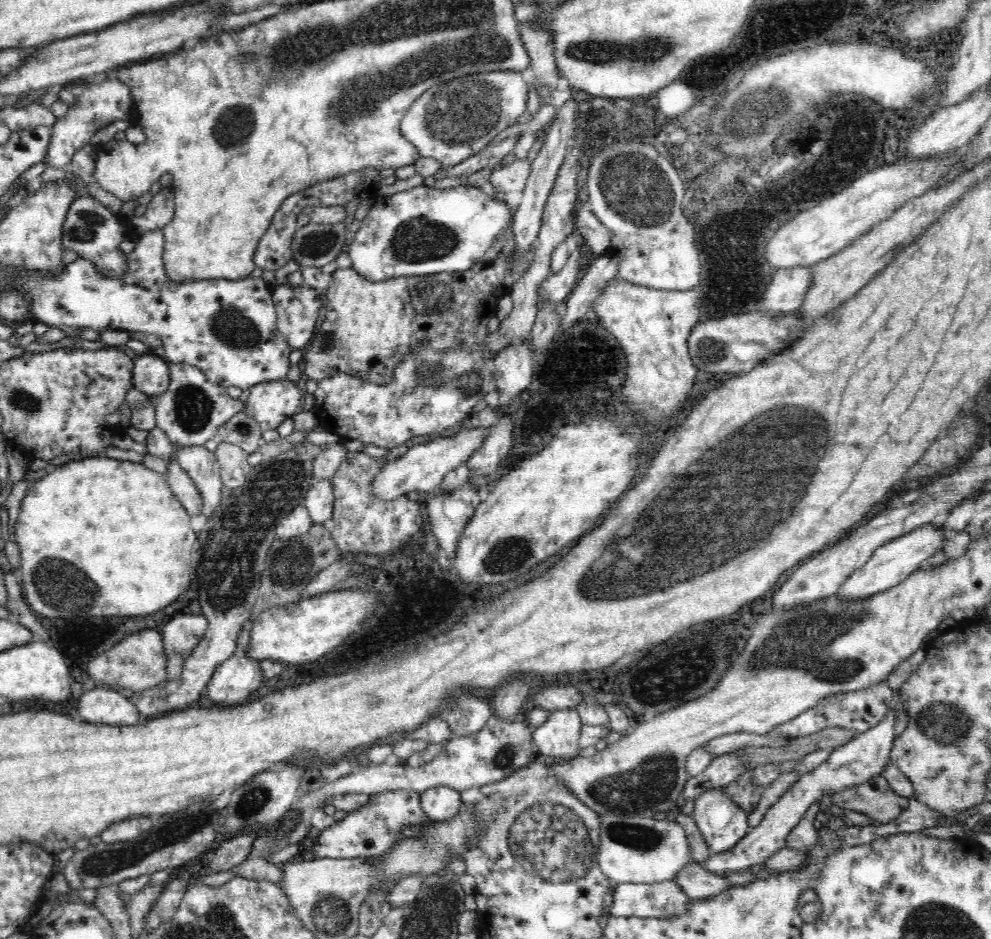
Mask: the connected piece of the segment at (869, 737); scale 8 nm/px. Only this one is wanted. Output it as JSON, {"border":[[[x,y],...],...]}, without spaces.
{"border":[[[894,707],[886,714],[882,722],[878,722],[874,728],[854,736],[850,742],[836,746],[830,756],[818,768],[812,772],[801,775],[797,780],[766,812],[758,826],[750,829],[741,841],[738,841],[732,849],[709,855],[706,862],[698,862],[706,871],[718,876],[724,876],[726,871],[746,871],[748,868],[763,863],[771,854],[786,847],[786,837],[790,831],[800,822],[804,813],[814,802],[818,802],[822,796],[832,799],[836,792],[848,790],[850,786],[858,786],[862,782],[868,782],[870,778],[883,774],[896,736],[896,711]]]}

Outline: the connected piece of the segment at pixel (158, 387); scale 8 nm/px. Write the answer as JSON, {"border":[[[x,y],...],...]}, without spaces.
{"border":[[[152,352],[137,356],[133,366],[133,388],[150,395],[162,395],[170,385],[169,363]]]}

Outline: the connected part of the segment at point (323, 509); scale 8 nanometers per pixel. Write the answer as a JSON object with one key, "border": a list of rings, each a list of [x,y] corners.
{"border":[[[331,478],[318,480],[307,492],[305,507],[313,524],[322,524],[333,518],[334,493]]]}

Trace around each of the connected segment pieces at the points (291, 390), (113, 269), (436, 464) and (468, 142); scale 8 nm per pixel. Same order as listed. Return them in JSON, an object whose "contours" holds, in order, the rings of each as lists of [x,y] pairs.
{"contours":[[[[287,377],[257,384],[251,389],[247,400],[246,415],[254,418],[263,432],[277,430],[284,420],[301,409],[303,391]]],[[[92,195],[75,198],[62,226],[62,248],[74,250],[80,257],[101,264],[104,275],[120,277],[123,275],[123,258],[118,245],[124,240],[124,229],[118,216],[107,210]]],[[[472,428],[462,430],[452,438],[436,438],[419,441],[408,452],[394,462],[387,462],[387,466],[378,473],[372,482],[372,496],[382,500],[394,500],[402,495],[410,495],[414,490],[419,490],[424,496],[431,494],[446,474],[458,469],[465,464],[482,442],[489,438],[489,428]]],[[[515,70],[458,76],[430,87],[415,100],[401,120],[400,130],[419,150],[419,156],[437,159],[442,168],[451,167],[488,147],[502,130],[522,119],[527,98],[528,84]]]]}

